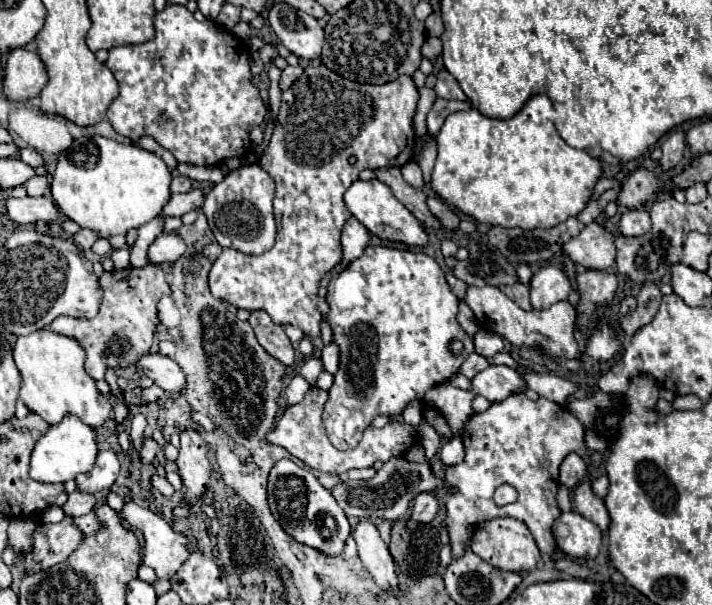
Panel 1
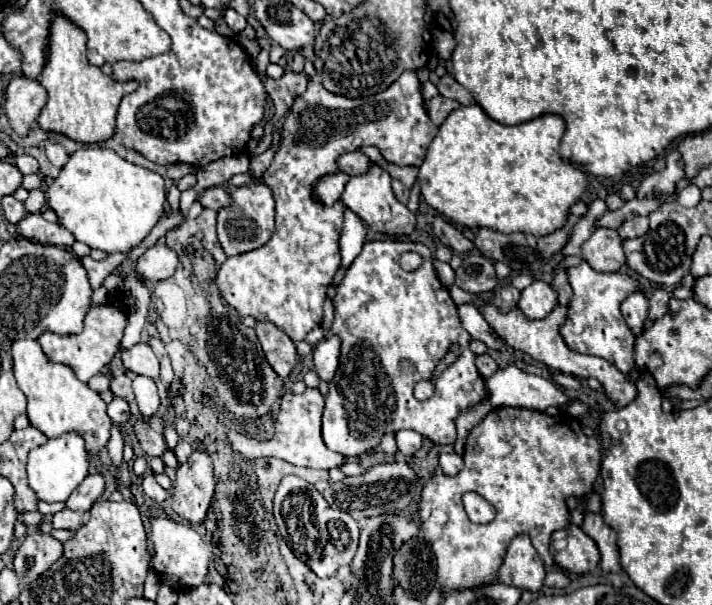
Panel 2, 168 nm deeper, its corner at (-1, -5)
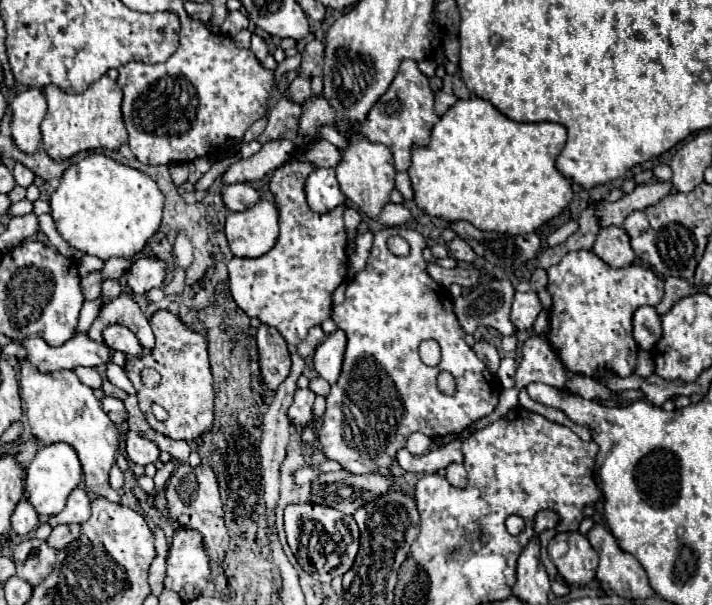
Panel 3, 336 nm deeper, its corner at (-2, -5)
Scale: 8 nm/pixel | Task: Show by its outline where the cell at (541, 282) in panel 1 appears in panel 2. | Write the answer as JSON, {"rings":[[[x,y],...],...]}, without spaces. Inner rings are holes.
{"rings":[[[533,282],[521,292],[517,306],[527,318],[545,318],[557,306],[557,292],[547,282]]]}

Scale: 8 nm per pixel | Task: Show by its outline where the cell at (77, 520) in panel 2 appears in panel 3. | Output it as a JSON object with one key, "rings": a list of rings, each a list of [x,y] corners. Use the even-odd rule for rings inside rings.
{"rings":[[[70,524],[70,526],[56,526],[52,528],[52,534],[48,536],[48,546],[54,550],[64,550],[70,542],[74,542],[80,534],[80,526],[78,524]]]}

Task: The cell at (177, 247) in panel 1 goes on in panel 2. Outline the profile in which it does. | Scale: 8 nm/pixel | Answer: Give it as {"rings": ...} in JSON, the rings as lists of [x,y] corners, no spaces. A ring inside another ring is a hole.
{"rings":[[[155,244],[149,250],[145,250],[143,256],[139,256],[137,272],[143,280],[157,282],[173,276],[173,272],[177,270],[177,264],[179,264],[179,256],[173,248],[165,244]]]}

